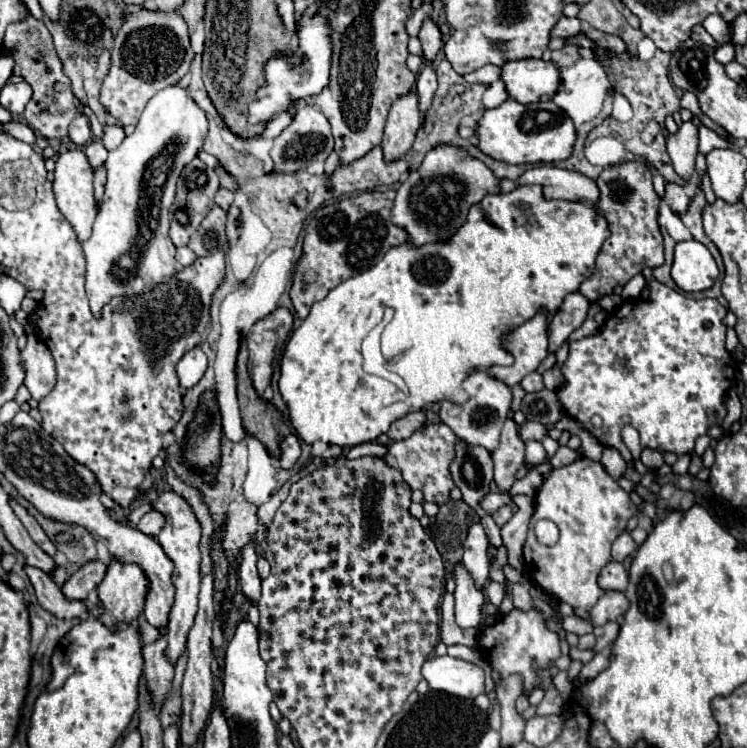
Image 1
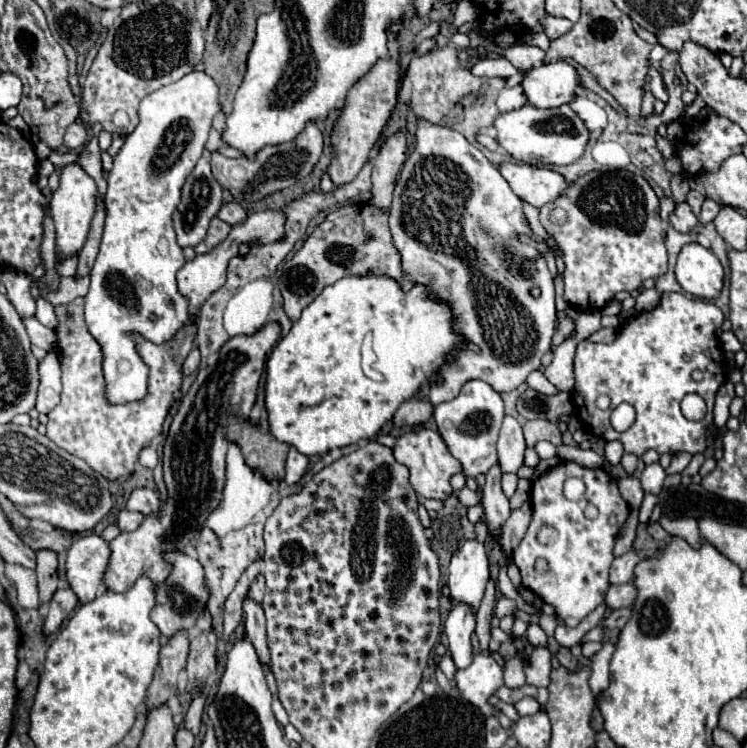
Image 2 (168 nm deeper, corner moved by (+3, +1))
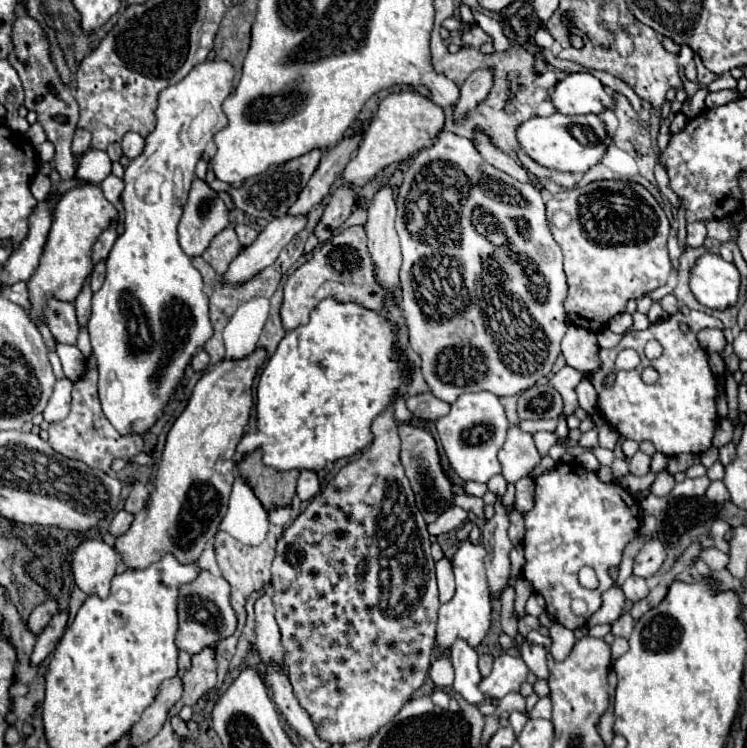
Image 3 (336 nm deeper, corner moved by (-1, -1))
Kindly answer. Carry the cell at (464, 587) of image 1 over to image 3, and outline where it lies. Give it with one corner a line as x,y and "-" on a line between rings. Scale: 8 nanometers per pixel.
456,639
456,643
450,649
450,659
456,671
454,689
472,705
480,703
484,695
478,689
480,671
478,671
478,653
474,647
470,647
464,639

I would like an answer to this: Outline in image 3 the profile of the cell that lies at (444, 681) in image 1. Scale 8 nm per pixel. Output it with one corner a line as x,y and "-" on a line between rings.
502,653
500,657
494,659
492,673
484,679
480,679
478,687
482,687
482,693
486,697
502,699
504,695
518,691
520,685
526,681
528,667
522,661
522,657
510,657

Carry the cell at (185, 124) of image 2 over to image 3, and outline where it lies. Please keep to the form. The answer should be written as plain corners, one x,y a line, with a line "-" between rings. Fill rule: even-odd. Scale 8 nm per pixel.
204,61
200,65
196,65
182,81
178,81
176,85
170,85
166,87
160,97
158,97
158,107
156,107
156,127
150,135
144,137
144,149
138,157
134,157
126,171
124,171
124,191
122,191
122,205
124,205
124,233
118,235
108,259
106,259
106,279
104,279
104,285
98,293
92,295
92,313
90,313
90,319
88,319
88,331
90,331
90,339
92,339
92,351
96,355
96,363
98,363
98,373
100,373
100,381
98,381
98,393
100,393
100,403
102,403
102,411
104,415
108,417
108,421
120,431
120,433
146,433
150,431
150,427
156,423
156,419
162,415
162,409
166,407
170,395
174,393
178,381
182,379
184,375
184,367
188,365
188,361
192,359
192,355
196,353
198,347
202,347
210,335
212,335
212,327
210,327
210,319
208,319
208,297
204,293
204,283
202,283
202,275
194,269
194,265
190,263
190,257
182,251
180,243
178,243
178,233
176,233
176,227
178,227
178,221
182,217
182,211
184,211
184,205
188,201
188,189
190,189
190,183
194,179
194,169
196,169
196,163
198,159
202,157
204,153
204,147
212,141
214,133
220,131
222,127
226,127
226,115
222,113
222,103
224,99
230,95
230,89
232,89
232,77
234,77
234,69
230,63
226,61
-
152,173
152,183
144,183
144,185
138,185
140,179
144,179
146,175

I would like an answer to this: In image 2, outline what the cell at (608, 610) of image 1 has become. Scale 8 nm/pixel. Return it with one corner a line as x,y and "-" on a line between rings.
624,583
624,585
610,585
606,593
606,605
610,609
620,609
620,607
630,607
636,599
636,585
634,583

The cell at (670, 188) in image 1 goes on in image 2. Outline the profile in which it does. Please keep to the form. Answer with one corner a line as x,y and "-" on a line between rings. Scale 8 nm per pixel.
680,203
676,205
674,215
670,217
670,225
680,233
692,233
694,227
698,225
698,217
690,211
688,203

